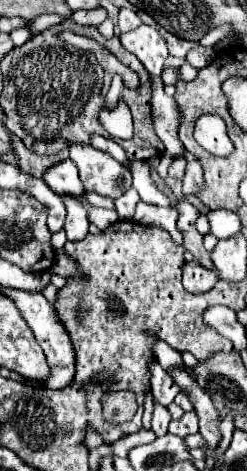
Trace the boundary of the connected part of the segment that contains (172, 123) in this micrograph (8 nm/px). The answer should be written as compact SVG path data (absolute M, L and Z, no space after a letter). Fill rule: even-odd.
M151 77L153 81L153 123L155 123L155 133L165 145L165 155L161 157L161 163L156 168L156 172L162 179L168 176L169 165L175 161L175 157L183 157L185 147L179 141L179 105L175 103L173 97L165 95L163 91L163 81L161 77Z

